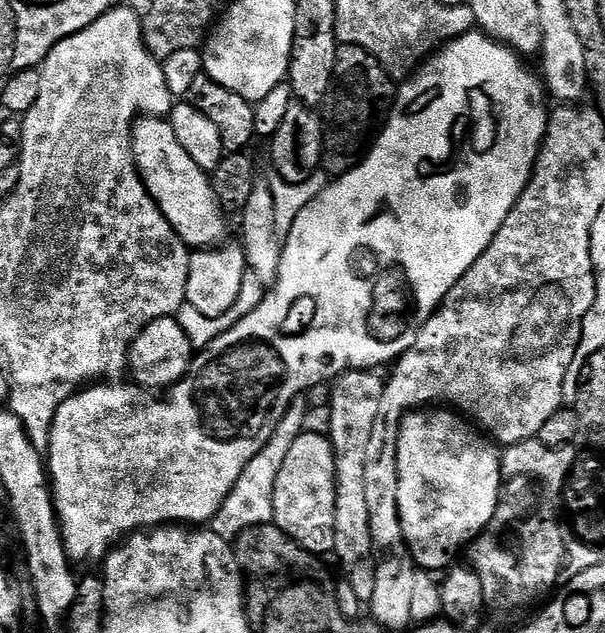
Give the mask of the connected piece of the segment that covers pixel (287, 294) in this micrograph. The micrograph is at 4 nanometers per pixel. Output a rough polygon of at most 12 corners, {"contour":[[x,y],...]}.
{"contour":[[482,32],[398,87],[277,280],[47,437],[72,563],[210,523],[310,386],[390,367],[531,178]]}

